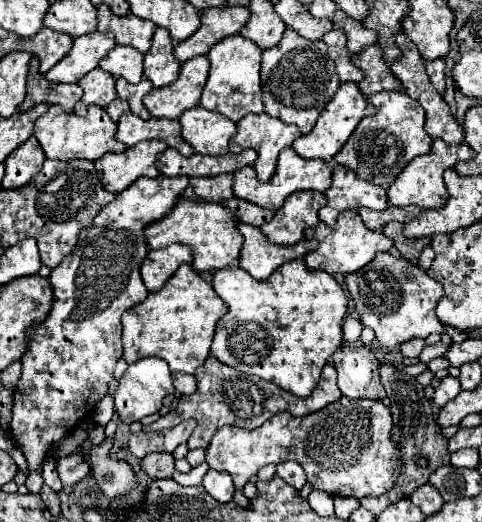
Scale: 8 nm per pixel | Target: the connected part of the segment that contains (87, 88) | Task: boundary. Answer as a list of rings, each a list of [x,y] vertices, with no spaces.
[[[94,69],[92,73],[86,73],[78,83],[84,89],[84,95],[74,107],[76,115],[86,115],[86,107],[92,103],[100,107],[108,107],[118,97],[114,77],[102,69]]]

